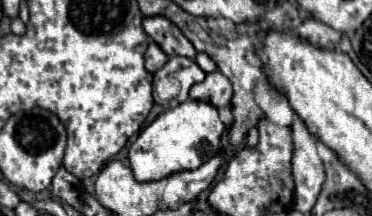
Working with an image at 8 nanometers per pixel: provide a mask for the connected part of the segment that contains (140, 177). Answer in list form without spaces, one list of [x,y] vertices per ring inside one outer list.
[[[185,101],[175,109],[163,111],[151,125],[147,125],[129,149],[129,165],[137,181],[159,181],[179,171],[197,169],[205,155],[211,159],[221,149],[221,135],[225,125],[215,107],[203,101]]]

